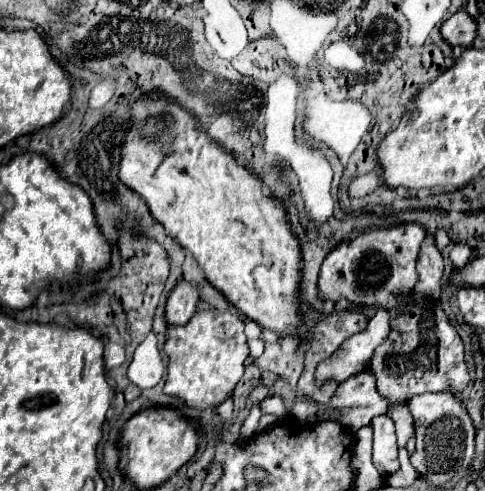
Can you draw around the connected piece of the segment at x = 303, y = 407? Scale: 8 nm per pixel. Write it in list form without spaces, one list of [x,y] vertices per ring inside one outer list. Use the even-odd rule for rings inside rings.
[[[364,369],[352,377],[348,377],[346,381],[342,381],[334,393],[334,397],[328,403],[312,403],[312,401],[302,401],[296,403],[292,409],[292,415],[296,417],[296,421],[304,423],[304,425],[316,425],[320,421],[338,421],[342,427],[346,427],[348,431],[356,433],[360,427],[368,425],[376,415],[390,411],[390,403],[388,399],[384,399],[376,387],[376,377],[370,369]]]

